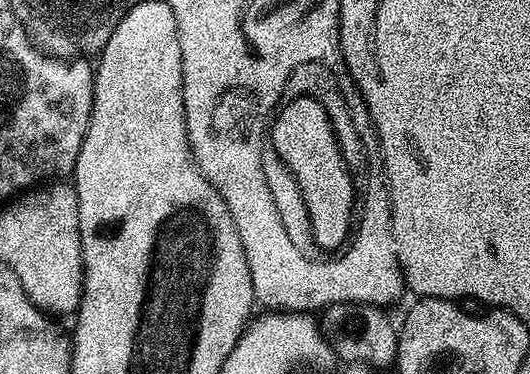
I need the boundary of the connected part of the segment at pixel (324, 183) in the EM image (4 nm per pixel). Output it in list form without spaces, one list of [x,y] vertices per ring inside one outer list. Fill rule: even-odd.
[[[305,98],[291,108],[283,106],[278,114],[271,124],[275,127],[275,150],[298,182],[315,242],[324,250],[338,251],[348,241],[353,228],[357,190],[355,194],[355,178],[346,167],[336,136],[329,132],[331,124],[327,112],[312,99]]]

